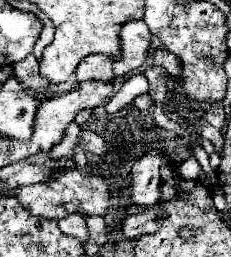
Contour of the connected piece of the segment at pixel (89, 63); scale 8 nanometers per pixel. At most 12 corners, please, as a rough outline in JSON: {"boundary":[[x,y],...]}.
{"boundary":[[102,54],[86,56],[78,82],[112,80],[112,60]]}

